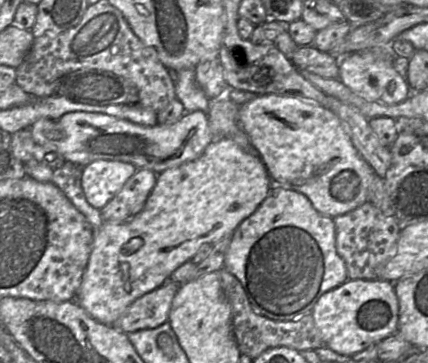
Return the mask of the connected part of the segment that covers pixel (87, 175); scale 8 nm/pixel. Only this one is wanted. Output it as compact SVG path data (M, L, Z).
M96 160L83 167L81 185L88 203L102 209L138 169L131 163Z

